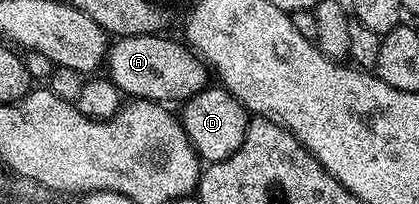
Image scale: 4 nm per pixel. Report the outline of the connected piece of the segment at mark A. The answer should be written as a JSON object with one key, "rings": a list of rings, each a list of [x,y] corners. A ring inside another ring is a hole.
{"rings":[[[124,35],[107,48],[105,75],[124,96],[154,99],[164,105],[178,104],[195,96],[209,83],[209,68],[190,47],[154,35]],[[208,75],[208,79],[207,79]]]}

